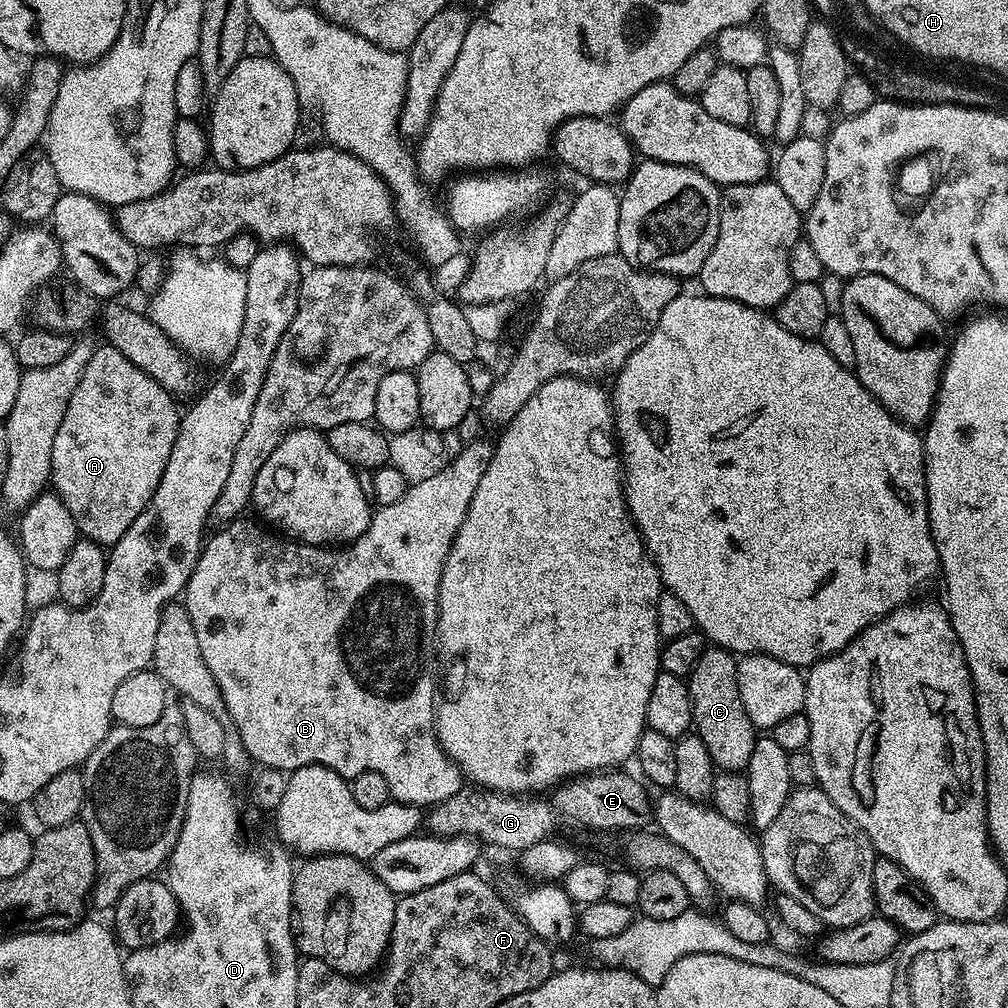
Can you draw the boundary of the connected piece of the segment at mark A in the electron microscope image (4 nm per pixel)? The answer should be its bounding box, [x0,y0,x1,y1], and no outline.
[50,346,181,546]

